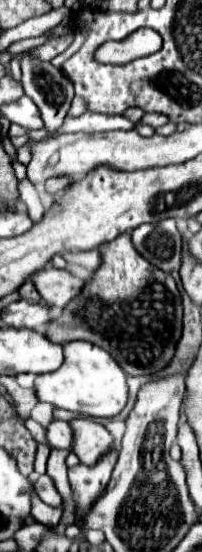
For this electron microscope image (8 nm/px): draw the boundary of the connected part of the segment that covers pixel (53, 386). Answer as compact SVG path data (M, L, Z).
M71 341L65 345L65 363L53 373L35 379L39 401L47 401L59 409L75 411L87 417L115 417L123 411L129 399L125 371L101 349L89 341Z

